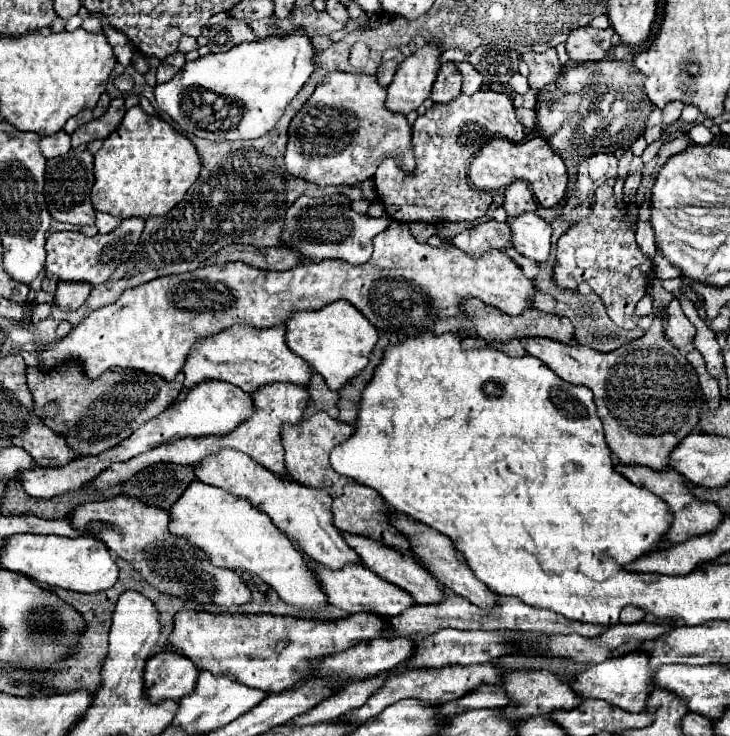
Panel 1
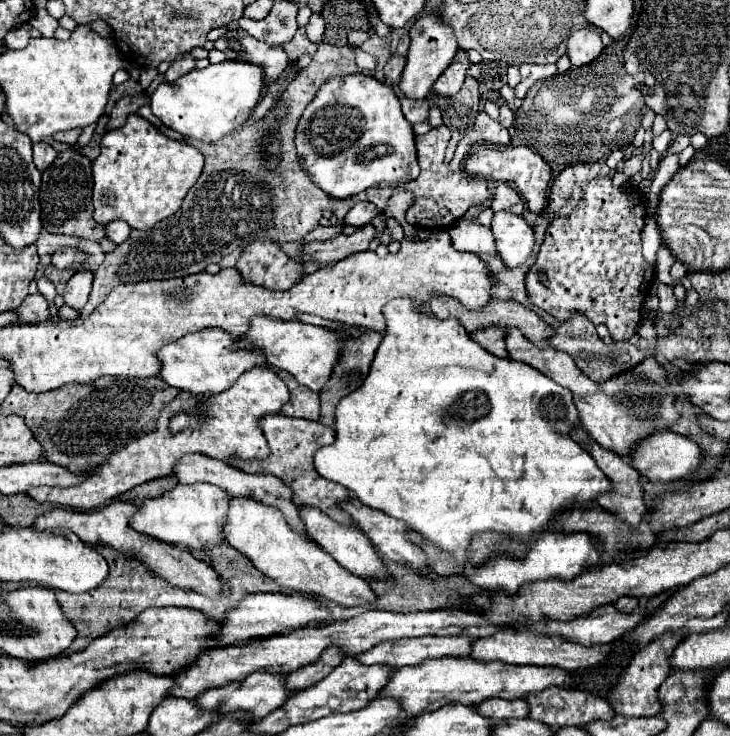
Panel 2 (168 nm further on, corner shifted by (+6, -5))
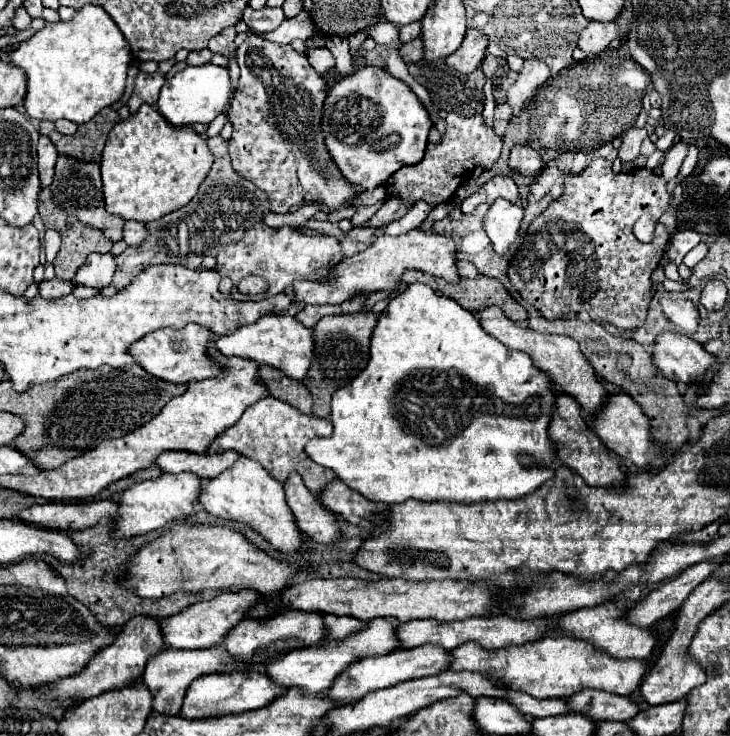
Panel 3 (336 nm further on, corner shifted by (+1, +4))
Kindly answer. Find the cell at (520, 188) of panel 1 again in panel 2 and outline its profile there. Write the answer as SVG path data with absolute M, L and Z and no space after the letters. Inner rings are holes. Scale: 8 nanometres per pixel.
M499 183L497 189L495 189L495 195L493 195L493 201L491 201L491 209L521 215L521 211L525 209L525 203L523 203L521 195L513 187L509 187L505 183Z

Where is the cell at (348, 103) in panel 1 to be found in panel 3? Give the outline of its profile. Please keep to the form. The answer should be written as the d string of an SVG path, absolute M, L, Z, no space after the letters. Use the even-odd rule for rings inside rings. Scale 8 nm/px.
M372 66L358 68L354 74L338 80L328 90L322 112L322 132L326 148L342 176L358 190L374 190L376 186L382 186L388 180L388 176L400 170L402 166L418 164L424 158L430 128L432 128L430 114L418 100L418 96L390 72Z

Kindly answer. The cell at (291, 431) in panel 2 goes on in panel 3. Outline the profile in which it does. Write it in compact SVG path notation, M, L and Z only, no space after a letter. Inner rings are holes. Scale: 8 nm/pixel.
M262 398L258 400L254 406L248 406L246 412L242 414L242 418L238 420L236 426L224 430L224 434L220 434L214 444L210 446L210 454L214 452L226 452L226 450L236 450L246 458L254 458L258 464L262 464L268 474L278 480L278 482L286 482L286 478L292 472L298 472L304 478L304 484L314 492L314 496L320 496L324 486L328 482L332 482L336 478L336 474L332 474L330 470L318 466L314 460L308 458L308 454L304 452L304 446L308 440L316 438L316 436L330 436L332 434L332 422L316 418L316 416L306 416L298 410L294 410L294 406L278 400L278 398Z

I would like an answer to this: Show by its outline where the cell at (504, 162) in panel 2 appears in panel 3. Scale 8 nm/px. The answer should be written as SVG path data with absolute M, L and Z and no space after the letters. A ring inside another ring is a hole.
M518 144L510 150L510 160L508 160L508 166L518 172L520 176L524 178L538 178L538 174L542 172L544 168L544 160L542 160L542 154L526 144Z

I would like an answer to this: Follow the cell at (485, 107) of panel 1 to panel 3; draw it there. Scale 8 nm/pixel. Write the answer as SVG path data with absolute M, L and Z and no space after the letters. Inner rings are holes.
M448 114L446 116L446 132L442 134L438 144L428 144L424 160L414 166L404 166L398 172L394 172L384 188L392 196L400 196L402 202L412 208L418 200L424 200L430 208L436 208L440 204L448 204L454 200L458 188L470 178L474 168L488 170L500 156L502 150L502 138L494 132L492 126L484 122L484 116L458 116Z

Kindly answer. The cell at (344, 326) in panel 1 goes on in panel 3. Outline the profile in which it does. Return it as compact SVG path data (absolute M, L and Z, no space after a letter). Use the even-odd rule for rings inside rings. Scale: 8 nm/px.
M266 314L252 324L238 328L230 336L220 336L216 340L216 348L224 356L242 356L256 360L260 364L280 368L286 376L296 380L306 378L306 370L310 368L310 362L314 362L312 328L302 326L302 322L298 322L294 316L288 314Z

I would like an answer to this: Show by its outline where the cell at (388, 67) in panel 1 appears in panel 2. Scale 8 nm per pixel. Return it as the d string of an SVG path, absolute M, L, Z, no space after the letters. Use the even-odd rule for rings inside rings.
M397 53L391 55L389 61L387 61L387 65L385 65L385 69L383 69L385 75L387 75L387 79L389 79L389 81L399 81L405 63L407 63L405 57L401 57L401 55L397 55Z

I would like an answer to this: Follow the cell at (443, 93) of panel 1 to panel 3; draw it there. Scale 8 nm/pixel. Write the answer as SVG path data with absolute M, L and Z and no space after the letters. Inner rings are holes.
M470 28L466 32L466 38L462 42L462 46L450 54L446 58L446 64L460 72L460 74L470 74L472 70L476 70L480 66L480 62L484 60L486 56L486 46L488 46L488 38L480 32L480 30L474 30Z

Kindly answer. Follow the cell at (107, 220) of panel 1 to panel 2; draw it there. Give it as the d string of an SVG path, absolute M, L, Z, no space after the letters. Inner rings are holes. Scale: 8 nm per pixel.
M113 221L113 223L109 223L107 227L107 237L113 241L113 243L123 243L123 241L127 241L127 237L129 237L129 233L131 233L131 227L125 223L125 221Z

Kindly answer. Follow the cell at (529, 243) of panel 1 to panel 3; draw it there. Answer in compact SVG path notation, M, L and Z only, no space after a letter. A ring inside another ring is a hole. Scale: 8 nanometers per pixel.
M498 198L486 218L484 218L484 230L488 238L492 240L492 248L496 254L508 254L518 240L520 224L524 218L524 208L520 204L510 204L508 200Z

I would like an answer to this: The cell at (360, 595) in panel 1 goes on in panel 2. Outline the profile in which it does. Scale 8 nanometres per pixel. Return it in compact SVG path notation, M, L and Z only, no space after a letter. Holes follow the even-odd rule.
M229 495L229 511L225 521L225 539L231 547L247 555L255 567L265 573L269 579L279 583L285 589L295 593L313 595L325 603L341 605L341 607L357 607L357 605L375 605L377 597L369 583L363 577L353 575L345 567L341 567L331 555L321 551L317 543L299 535L291 529L279 509L263 505L251 497Z

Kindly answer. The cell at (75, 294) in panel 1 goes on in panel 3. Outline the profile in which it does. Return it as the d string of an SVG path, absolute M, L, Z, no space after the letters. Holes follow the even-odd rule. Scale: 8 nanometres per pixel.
M90 254L88 260L78 268L76 272L76 284L78 286L90 286L90 288L102 288L112 282L114 276L114 256L112 254Z

